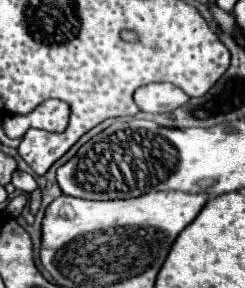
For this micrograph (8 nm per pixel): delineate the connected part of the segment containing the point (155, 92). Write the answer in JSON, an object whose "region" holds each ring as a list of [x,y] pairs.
{"region":[[[150,83],[134,93],[134,101],[144,113],[170,113],[188,99],[190,97],[182,89],[170,83]]]}

